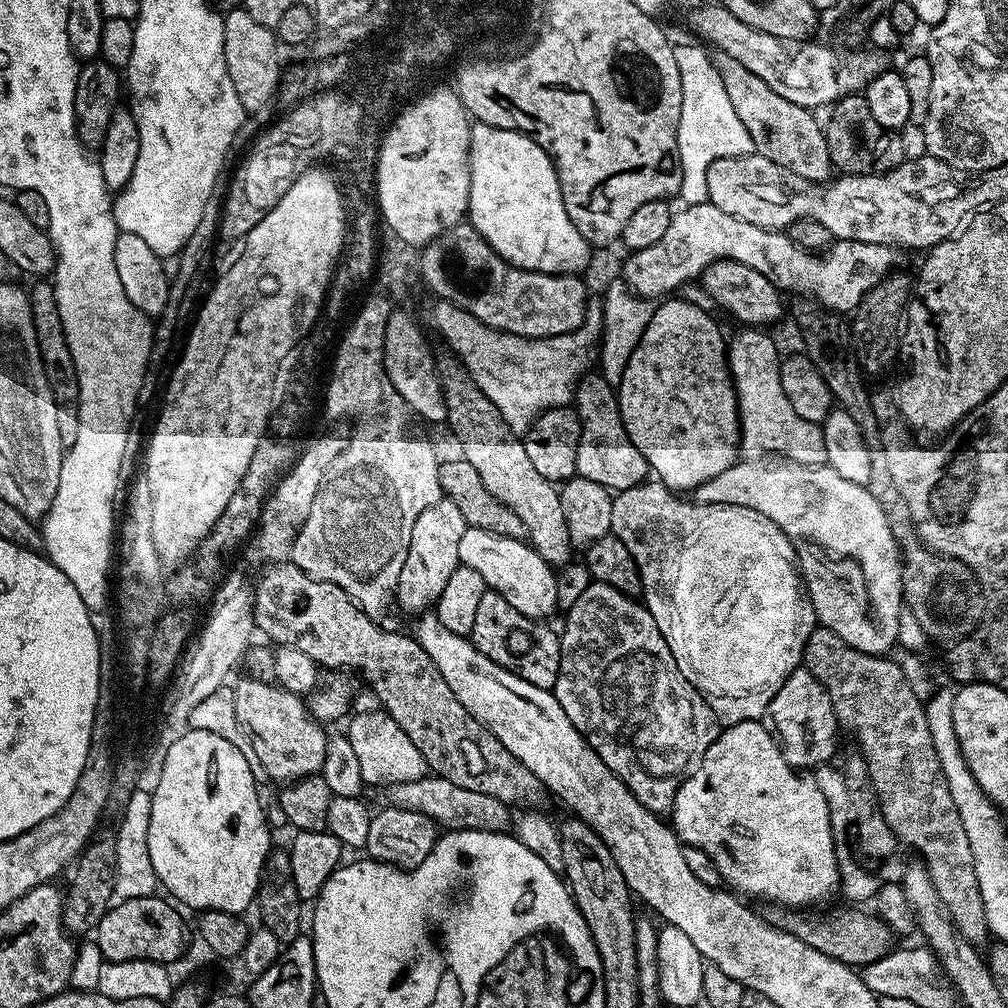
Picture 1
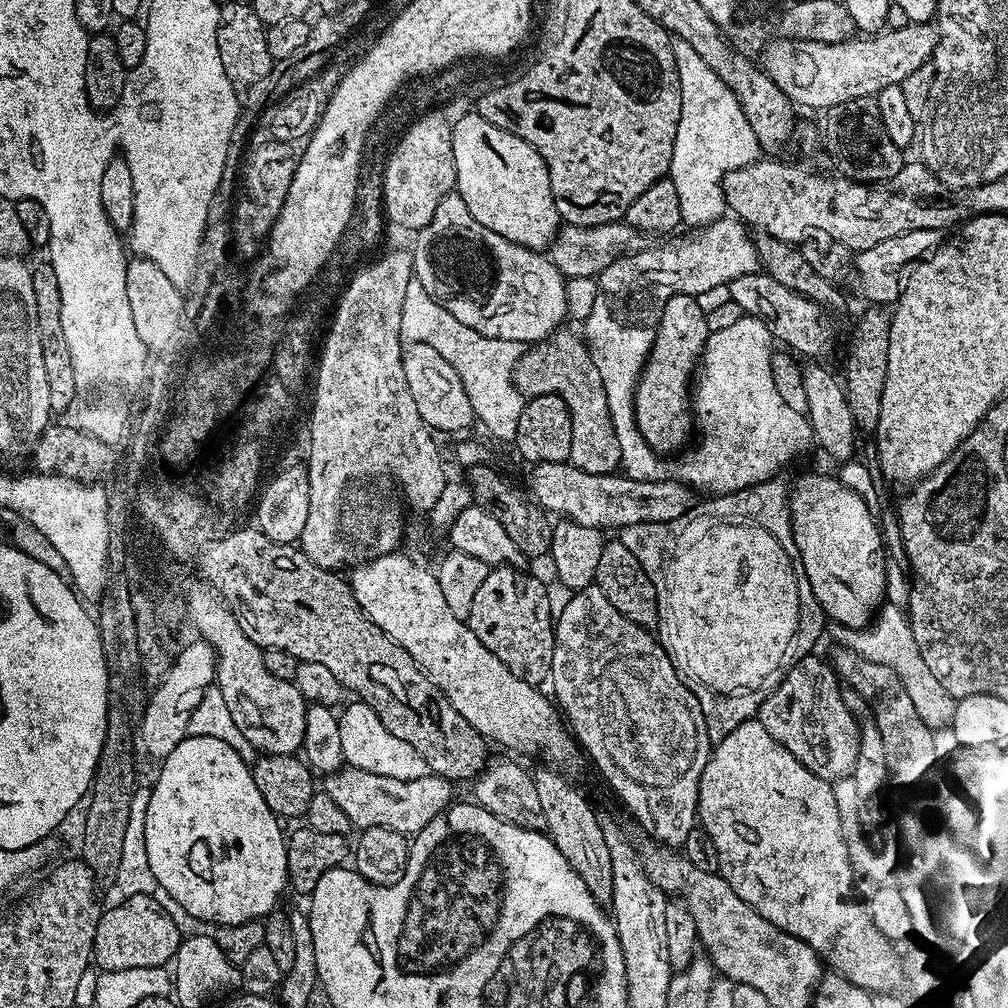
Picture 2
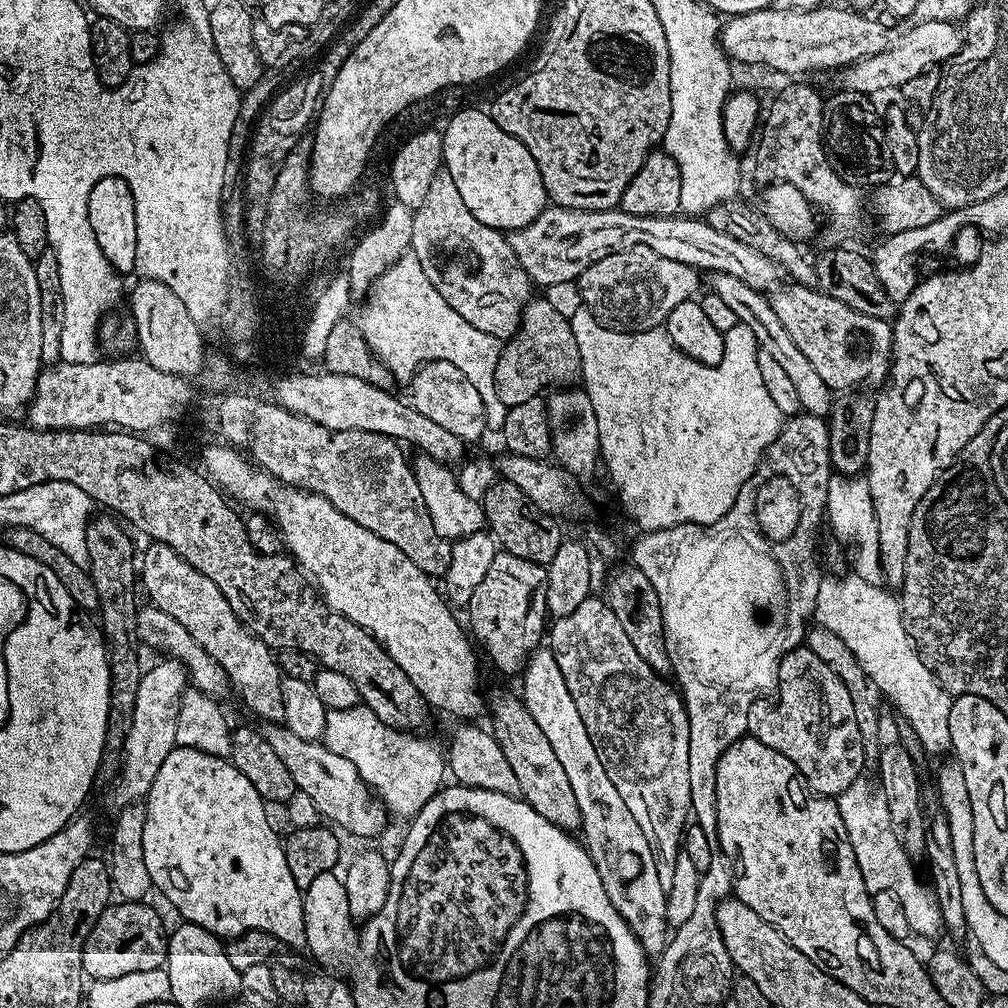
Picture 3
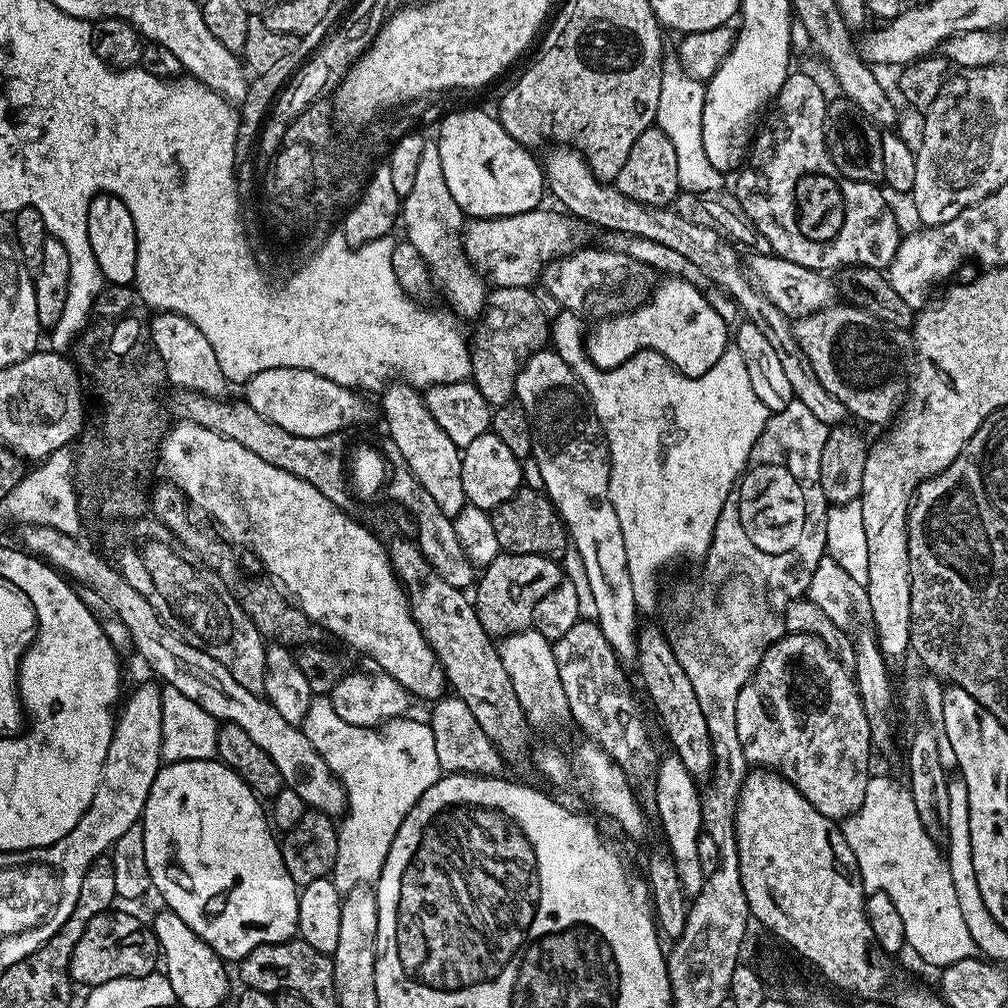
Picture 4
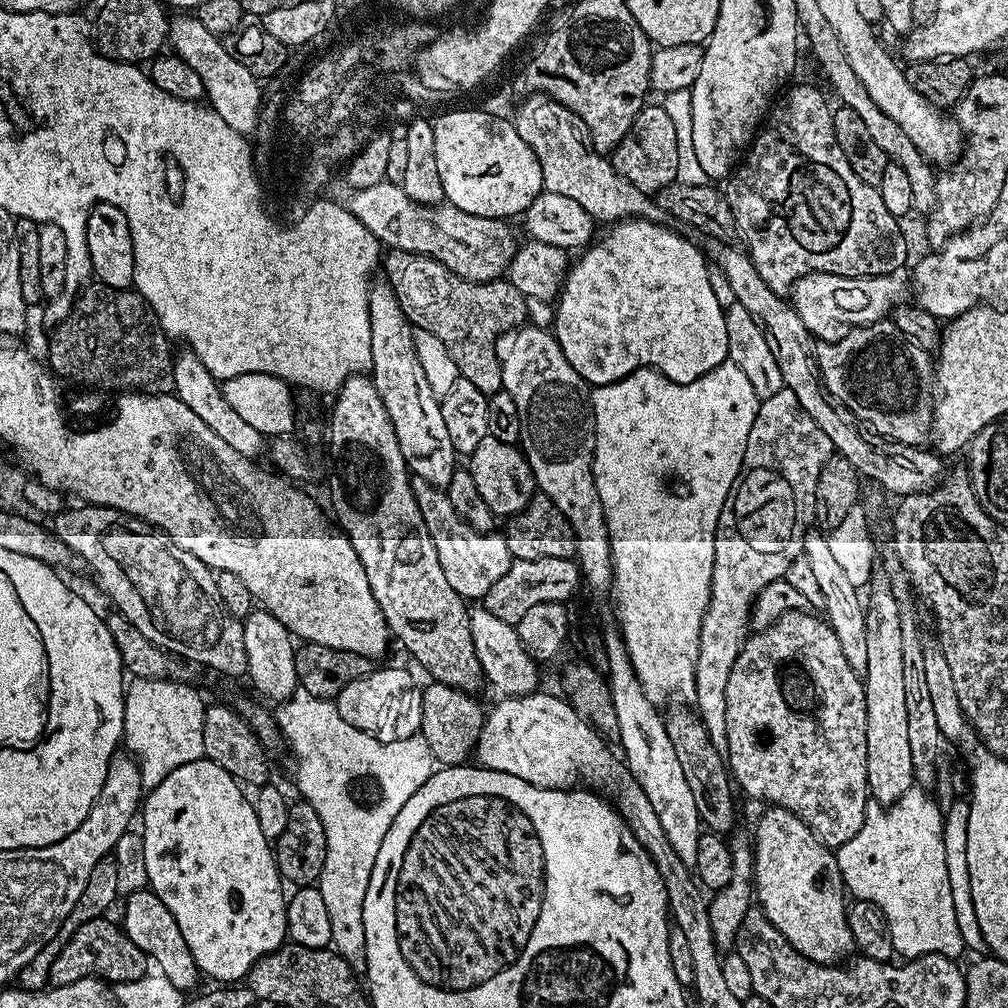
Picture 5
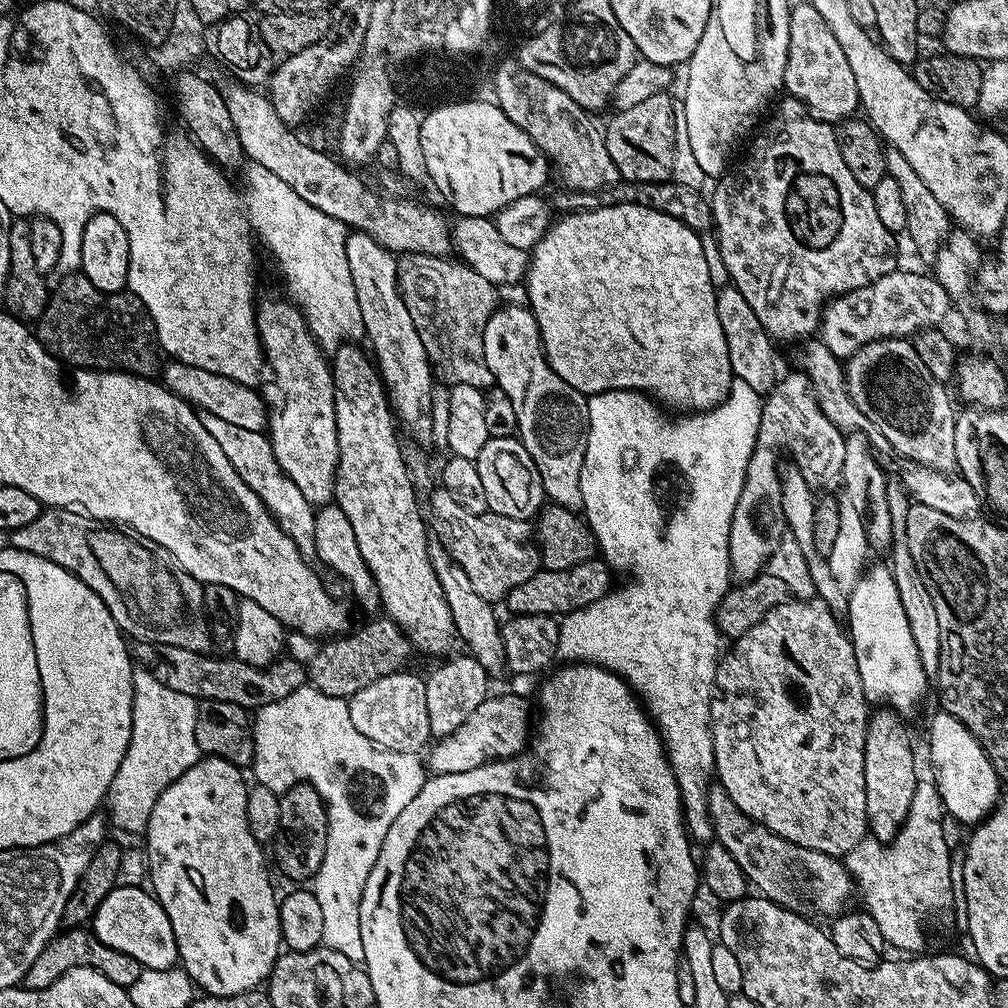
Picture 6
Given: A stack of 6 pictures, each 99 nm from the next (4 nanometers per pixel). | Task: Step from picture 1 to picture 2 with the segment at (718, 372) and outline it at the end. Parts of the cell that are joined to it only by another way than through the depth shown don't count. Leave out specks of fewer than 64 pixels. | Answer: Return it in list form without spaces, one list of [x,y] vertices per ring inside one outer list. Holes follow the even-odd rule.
[[[672,296],[670,302],[664,304],[664,313],[660,316],[659,324],[654,328],[652,353],[644,361],[644,369],[640,372],[640,380],[636,383],[636,391],[632,398],[636,425],[657,454],[668,454],[671,448],[676,448],[688,436],[688,431],[693,431],[694,416],[690,411],[690,385],[694,380],[694,373],[698,368],[698,361],[704,354],[704,343],[708,341],[710,327],[704,312],[700,309],[701,301],[690,296]]]

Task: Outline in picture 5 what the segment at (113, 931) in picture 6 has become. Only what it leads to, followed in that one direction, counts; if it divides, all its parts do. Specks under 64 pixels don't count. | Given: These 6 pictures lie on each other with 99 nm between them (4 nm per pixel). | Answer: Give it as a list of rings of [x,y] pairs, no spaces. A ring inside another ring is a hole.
[[[141,890],[131,893],[127,897],[128,905],[124,908],[122,927],[125,936],[134,942],[153,961],[160,963],[159,975],[165,976],[174,986],[181,990],[189,990],[196,984],[196,979],[201,979],[200,967],[194,962],[190,954],[190,946],[186,946],[186,938],[182,938],[182,930],[178,930],[178,922],[174,922],[174,914],[166,910],[166,906],[156,897],[151,890]]]

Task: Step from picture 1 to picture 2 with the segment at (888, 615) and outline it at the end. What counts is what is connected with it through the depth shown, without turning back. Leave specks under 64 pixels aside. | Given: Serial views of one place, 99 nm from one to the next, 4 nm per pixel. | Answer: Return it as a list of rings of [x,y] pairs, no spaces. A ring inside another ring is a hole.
[[[542,462],[531,465],[527,469],[528,488],[531,499],[544,509],[545,513],[556,518],[573,520],[582,526],[601,530],[619,530],[635,524],[671,524],[673,520],[685,519],[693,511],[697,493],[687,484],[681,484],[675,478],[667,480],[635,480],[623,474],[586,474],[586,470],[578,470],[572,463]],[[835,475],[804,476],[790,488],[788,513],[792,516],[792,533],[810,590],[829,621],[841,628],[862,628],[875,617],[885,603],[886,552],[882,547],[880,525],[867,503],[841,483]]]

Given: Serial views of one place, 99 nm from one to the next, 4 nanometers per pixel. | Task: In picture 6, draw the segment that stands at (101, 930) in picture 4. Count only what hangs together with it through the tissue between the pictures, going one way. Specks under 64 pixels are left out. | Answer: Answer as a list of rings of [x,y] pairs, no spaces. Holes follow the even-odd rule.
[[[81,926],[69,928],[53,936],[52,941],[45,946],[42,954],[34,958],[30,970],[26,970],[22,984],[26,988],[45,988],[47,984],[53,984],[61,972],[68,972],[71,968],[93,968],[98,970],[110,982],[114,982],[123,988],[129,988],[134,982],[138,982],[142,965],[130,954],[122,954],[122,950],[114,950],[101,942],[91,930]]]

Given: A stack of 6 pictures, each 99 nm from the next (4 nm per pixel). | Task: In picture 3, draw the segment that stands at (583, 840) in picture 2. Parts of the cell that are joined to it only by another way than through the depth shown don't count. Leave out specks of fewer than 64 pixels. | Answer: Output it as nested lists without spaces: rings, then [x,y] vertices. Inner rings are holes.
[[[496,692],[492,700],[490,696],[490,712],[491,708],[490,731],[496,737],[498,746],[502,746],[506,762],[510,762],[514,775],[518,777],[522,799],[554,826],[563,828],[569,834],[575,833],[582,822],[578,798],[574,798],[574,790],[566,778],[562,762],[558,762],[558,754],[554,754],[554,749],[550,747],[546,734],[542,734],[538,722],[530,718],[530,710],[526,710],[523,699],[517,693],[515,696],[512,692]]]

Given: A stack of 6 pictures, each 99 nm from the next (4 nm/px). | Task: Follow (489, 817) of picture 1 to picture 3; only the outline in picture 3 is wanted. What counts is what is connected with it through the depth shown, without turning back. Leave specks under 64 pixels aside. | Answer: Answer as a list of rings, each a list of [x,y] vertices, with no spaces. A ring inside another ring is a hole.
[[[269,723],[265,728],[268,729],[263,729],[262,735],[270,742],[270,746],[274,746],[286,770],[290,770],[290,778],[294,778],[298,791],[312,799],[329,825],[337,829],[345,828],[352,836],[376,836],[383,830],[384,823],[390,820],[389,813],[379,799],[374,798],[368,783],[358,774],[350,758],[334,754],[322,742],[298,738],[279,723]]]

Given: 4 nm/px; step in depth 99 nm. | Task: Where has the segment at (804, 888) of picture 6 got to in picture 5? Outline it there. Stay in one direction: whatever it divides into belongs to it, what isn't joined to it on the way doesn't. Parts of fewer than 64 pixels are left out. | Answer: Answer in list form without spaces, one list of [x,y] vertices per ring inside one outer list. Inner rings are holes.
[[[669,707],[667,709],[669,712],[668,714],[666,712],[664,718],[666,734],[670,734],[674,755],[678,757],[682,774],[686,777],[686,783],[690,785],[690,791],[694,794],[694,803],[698,806],[701,825],[707,831],[728,834],[732,823],[736,820],[736,800],[732,797],[734,781],[728,771],[725,757],[721,749],[716,748],[712,739],[708,737],[708,730],[699,717],[689,707],[680,707],[684,708]]]

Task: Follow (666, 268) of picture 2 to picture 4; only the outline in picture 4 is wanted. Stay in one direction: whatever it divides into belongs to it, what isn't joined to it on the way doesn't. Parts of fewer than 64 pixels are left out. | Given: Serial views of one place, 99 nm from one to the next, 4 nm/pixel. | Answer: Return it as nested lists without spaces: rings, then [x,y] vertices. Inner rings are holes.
[[[584,246],[579,250],[566,256],[564,259],[552,260],[545,265],[542,273],[542,284],[544,288],[560,303],[559,307],[566,312],[575,312],[581,317],[587,318],[607,318],[609,316],[619,316],[622,312],[631,312],[634,308],[639,308],[651,297],[654,291],[654,270],[649,264],[638,262],[626,254],[610,252],[603,246],[589,248]]]

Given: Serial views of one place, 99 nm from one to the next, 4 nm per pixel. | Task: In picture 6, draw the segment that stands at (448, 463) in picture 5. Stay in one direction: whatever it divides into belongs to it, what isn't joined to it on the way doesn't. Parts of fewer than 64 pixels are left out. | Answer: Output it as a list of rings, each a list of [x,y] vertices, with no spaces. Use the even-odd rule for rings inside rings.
[[[352,230],[346,238],[346,262],[350,262],[350,274],[364,323],[364,336],[372,339],[371,351],[390,393],[395,415],[403,431],[405,428],[417,440],[417,445],[427,445],[432,439],[434,365],[428,359],[426,346],[422,346],[414,318],[410,318],[410,310],[406,310],[406,302],[400,297],[396,283],[397,257],[374,242],[370,234]]]

